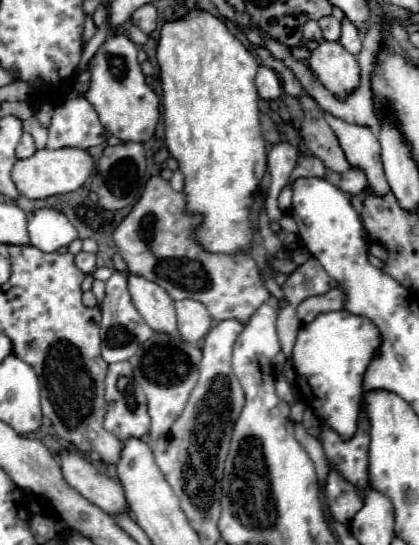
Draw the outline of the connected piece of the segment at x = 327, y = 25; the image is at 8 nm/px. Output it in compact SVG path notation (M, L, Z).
M326 16L322 20L318 20L322 32L324 32L324 40L338 40L340 38L340 22L334 16Z

